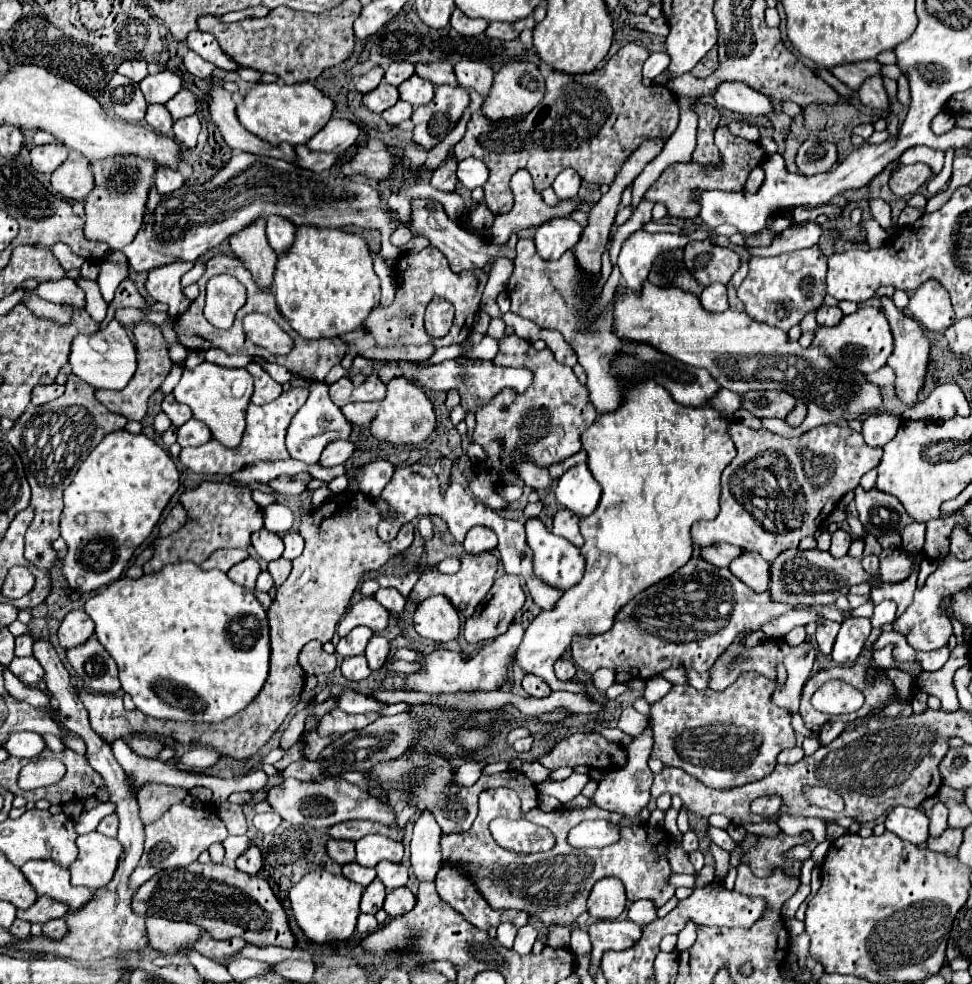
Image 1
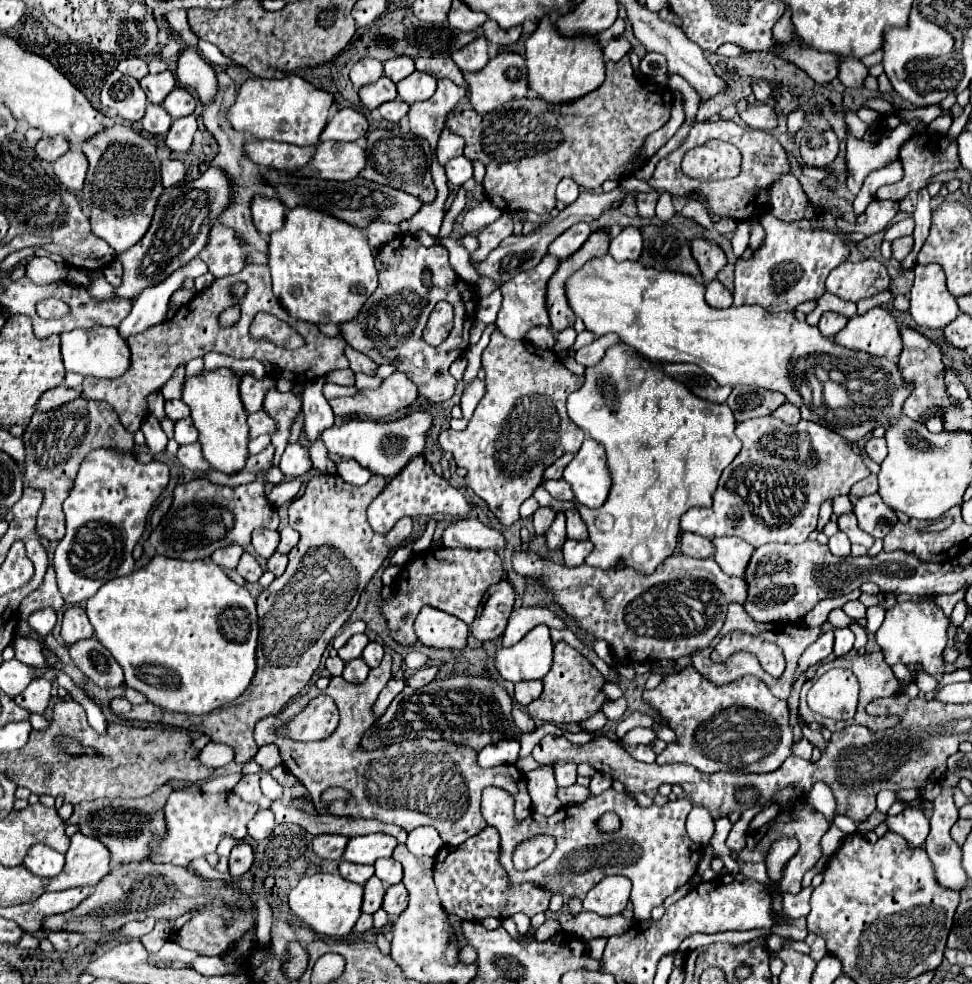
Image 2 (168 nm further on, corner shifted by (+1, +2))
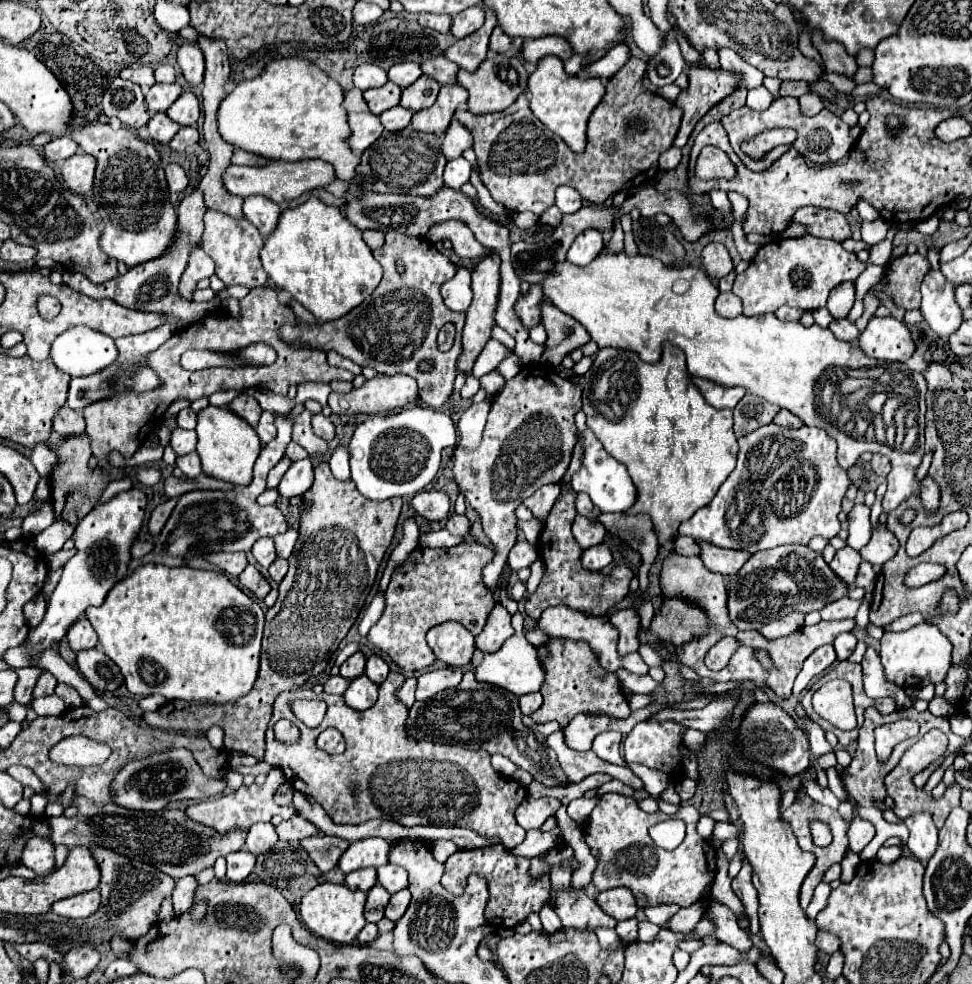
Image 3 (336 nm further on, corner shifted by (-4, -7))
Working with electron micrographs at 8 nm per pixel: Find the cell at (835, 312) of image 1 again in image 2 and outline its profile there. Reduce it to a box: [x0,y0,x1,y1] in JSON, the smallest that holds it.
[818,313,848,337]

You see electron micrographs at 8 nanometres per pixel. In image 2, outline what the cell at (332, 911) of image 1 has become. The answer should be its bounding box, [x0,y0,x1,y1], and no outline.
[288,873,362,937]

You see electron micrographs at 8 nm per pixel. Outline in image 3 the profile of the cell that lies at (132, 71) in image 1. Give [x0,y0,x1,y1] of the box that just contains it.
[121,66,155,92]

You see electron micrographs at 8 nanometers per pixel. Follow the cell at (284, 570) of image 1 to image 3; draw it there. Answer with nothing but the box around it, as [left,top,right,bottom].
[269,558,287,582]

